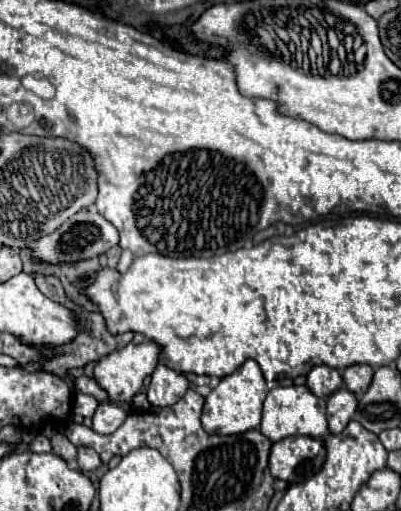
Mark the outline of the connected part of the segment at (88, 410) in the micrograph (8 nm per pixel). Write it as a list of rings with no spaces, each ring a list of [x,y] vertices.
[[[75,393],[73,397],[73,413],[77,415],[83,415],[83,417],[91,417],[97,409],[97,399],[91,397],[91,395],[85,395],[85,393]]]

